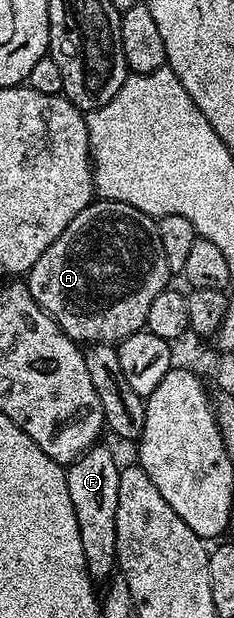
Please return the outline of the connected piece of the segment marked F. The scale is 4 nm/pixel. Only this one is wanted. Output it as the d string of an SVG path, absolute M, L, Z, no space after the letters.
M97 443L72 462L66 469L66 487L70 491L70 503L74 503L74 515L78 519L78 536L82 539L82 555L86 555L86 567L93 582L104 583L117 572L116 516L118 515L118 479L121 466L116 457Z

